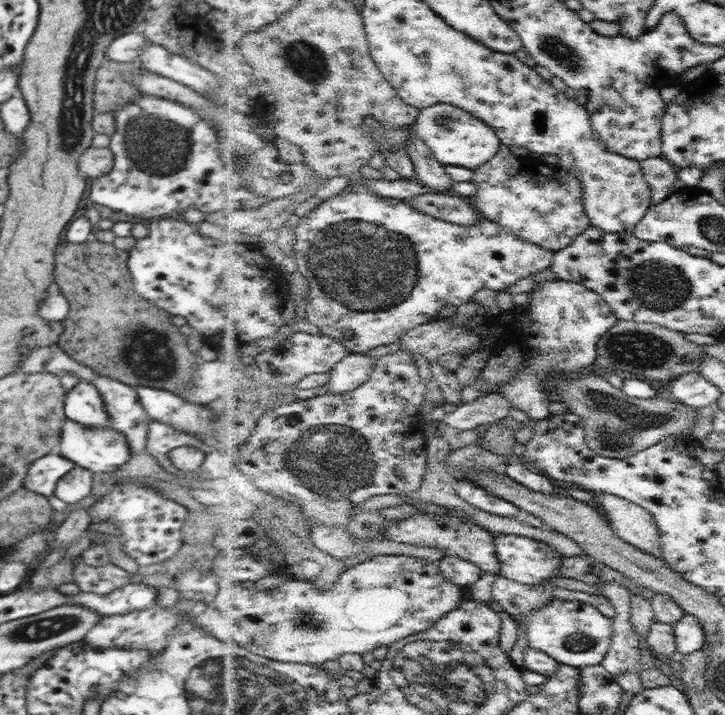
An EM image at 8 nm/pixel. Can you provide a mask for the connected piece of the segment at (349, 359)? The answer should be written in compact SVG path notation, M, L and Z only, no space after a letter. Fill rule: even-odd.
M364 352L351 353L331 371L328 392L344 394L358 390L370 380L378 359Z

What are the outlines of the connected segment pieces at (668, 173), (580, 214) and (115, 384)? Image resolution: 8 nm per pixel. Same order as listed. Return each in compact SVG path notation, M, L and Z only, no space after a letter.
M664 156L644 160L642 164L643 173L652 187L654 205L666 203L669 195L674 192L678 168Z
M503 144L496 160L475 171L473 181L479 186L474 196L477 208L485 218L498 221L526 240L561 251L593 225L585 205L586 187L569 168L544 163L532 154L526 158L516 156L510 146Z
M99 376L92 384L104 399L111 418L111 428L121 432L133 453L144 451L147 445L149 423L147 410L138 400L135 387L128 386L109 376Z

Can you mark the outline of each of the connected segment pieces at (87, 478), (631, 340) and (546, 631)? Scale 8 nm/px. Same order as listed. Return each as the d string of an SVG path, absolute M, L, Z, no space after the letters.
M75 465L75 467L65 474L56 486L53 496L56 496L66 505L75 504L91 494L93 472Z
M619 319L619 323L599 340L599 359L593 371L600 375L619 374L622 379L640 379L668 385L687 372L700 372L701 360L707 356L704 345L684 338L681 332L661 324Z
M554 600L537 608L524 623L532 647L541 648L563 664L578 668L603 664L614 644L616 623L597 606L580 601Z

